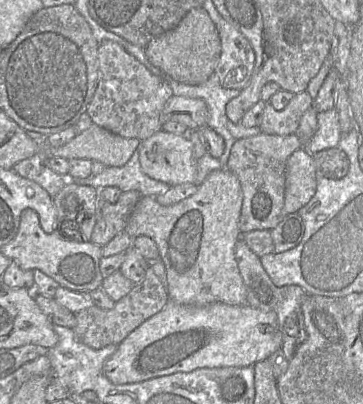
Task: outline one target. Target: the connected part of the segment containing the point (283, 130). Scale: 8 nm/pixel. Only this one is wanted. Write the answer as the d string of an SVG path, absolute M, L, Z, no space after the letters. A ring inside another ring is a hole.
M306 91L294 94L292 100L283 110L275 110L265 103L263 117L259 125L262 133L287 136L296 134L301 118L313 107L314 99Z

